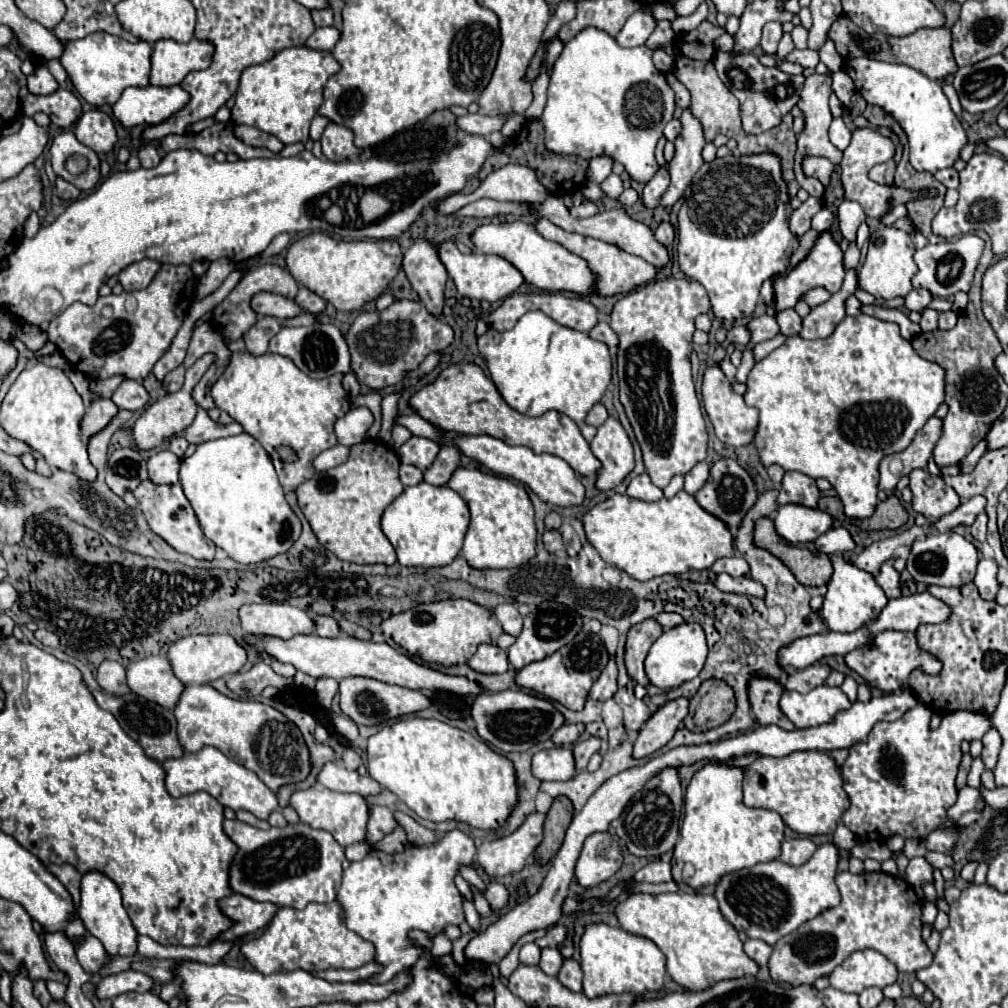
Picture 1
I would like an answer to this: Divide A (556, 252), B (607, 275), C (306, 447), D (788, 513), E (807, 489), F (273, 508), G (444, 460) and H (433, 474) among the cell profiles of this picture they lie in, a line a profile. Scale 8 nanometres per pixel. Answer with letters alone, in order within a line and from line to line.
A
B
C
D
E
F
G H

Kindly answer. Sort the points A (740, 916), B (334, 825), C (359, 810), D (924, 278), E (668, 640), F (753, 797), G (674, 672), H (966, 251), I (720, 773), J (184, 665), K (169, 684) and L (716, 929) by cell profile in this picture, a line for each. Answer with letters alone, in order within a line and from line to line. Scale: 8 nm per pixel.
A
B C
D H
E G
F
I
J
K
L

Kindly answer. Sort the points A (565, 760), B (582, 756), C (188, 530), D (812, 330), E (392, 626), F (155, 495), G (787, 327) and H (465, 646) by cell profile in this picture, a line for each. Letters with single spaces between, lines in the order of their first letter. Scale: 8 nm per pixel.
A
B
C F
D
E H
G

